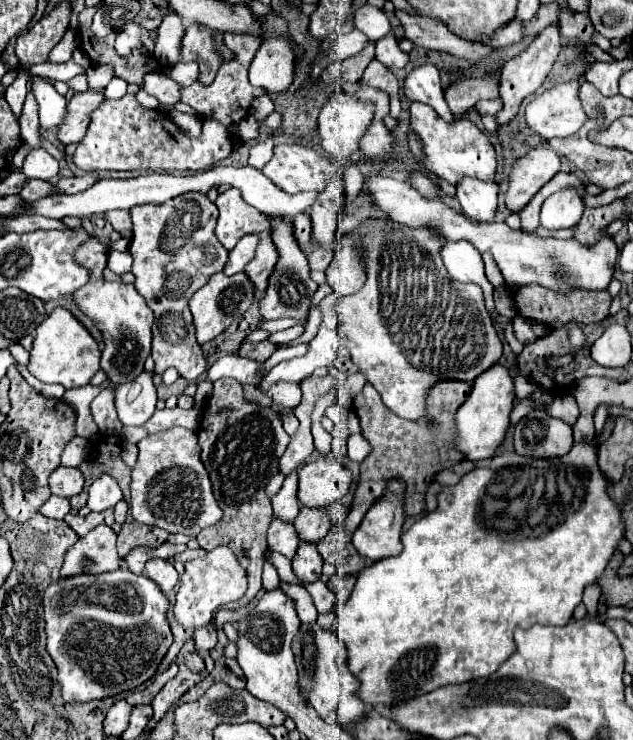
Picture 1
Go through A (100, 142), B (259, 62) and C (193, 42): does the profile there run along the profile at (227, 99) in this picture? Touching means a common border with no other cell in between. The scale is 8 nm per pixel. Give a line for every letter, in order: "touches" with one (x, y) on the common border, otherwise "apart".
A: touches (224, 126)
B: touches (249, 68)
C: touches (212, 81)

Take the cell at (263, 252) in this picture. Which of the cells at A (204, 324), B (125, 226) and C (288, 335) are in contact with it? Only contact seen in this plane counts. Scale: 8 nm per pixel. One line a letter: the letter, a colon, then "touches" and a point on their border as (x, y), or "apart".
A: touches (247, 277)
B: apart
C: apart

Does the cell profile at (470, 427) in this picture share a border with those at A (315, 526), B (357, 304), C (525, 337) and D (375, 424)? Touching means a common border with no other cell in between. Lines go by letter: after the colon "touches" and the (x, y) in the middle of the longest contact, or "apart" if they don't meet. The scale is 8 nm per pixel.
A: apart
B: touches (485, 370)
C: apart
D: touches (455, 424)

